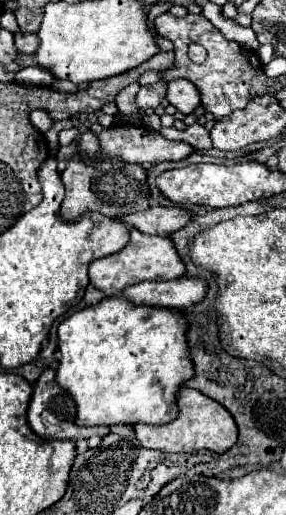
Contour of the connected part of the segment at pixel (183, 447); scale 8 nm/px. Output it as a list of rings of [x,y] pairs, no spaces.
[[[183,387],[179,391],[179,417],[165,425],[149,425],[138,423],[134,426],[135,437],[145,449],[155,449],[163,453],[191,453],[209,449],[213,453],[229,451],[237,441],[237,425],[231,413],[225,411],[223,405],[209,399],[207,395]]]

